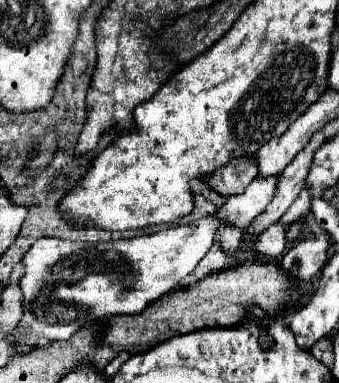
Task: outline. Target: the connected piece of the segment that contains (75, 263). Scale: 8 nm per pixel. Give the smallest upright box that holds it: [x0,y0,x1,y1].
[21,176,277,342]

